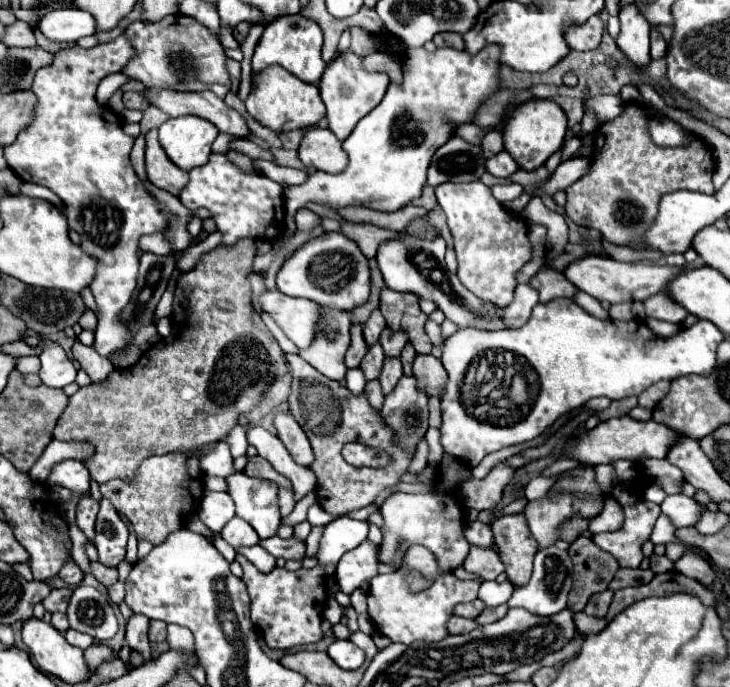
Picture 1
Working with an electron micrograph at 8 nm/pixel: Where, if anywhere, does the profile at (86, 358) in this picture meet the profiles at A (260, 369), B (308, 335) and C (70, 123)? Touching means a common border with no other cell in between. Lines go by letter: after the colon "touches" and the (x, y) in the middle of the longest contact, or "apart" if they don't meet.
A: touches (105, 378)
B: apart
C: touches (99, 352)

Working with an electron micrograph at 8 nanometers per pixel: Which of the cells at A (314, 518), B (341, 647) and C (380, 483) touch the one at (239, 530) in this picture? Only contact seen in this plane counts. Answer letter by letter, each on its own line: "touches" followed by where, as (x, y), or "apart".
A: apart
B: apart
C: apart

